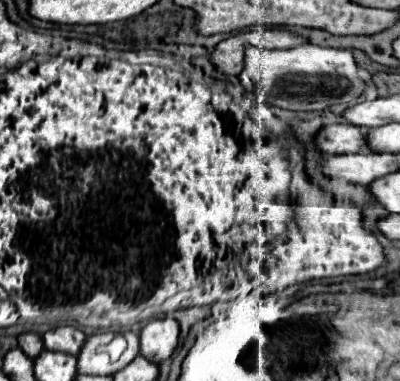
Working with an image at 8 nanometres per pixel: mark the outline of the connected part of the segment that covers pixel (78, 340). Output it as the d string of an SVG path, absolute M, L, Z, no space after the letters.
M60 326L60 328L46 332L42 338L44 338L46 350L56 350L56 352L66 352L66 354L76 356L78 350L82 350L88 336L78 328Z

